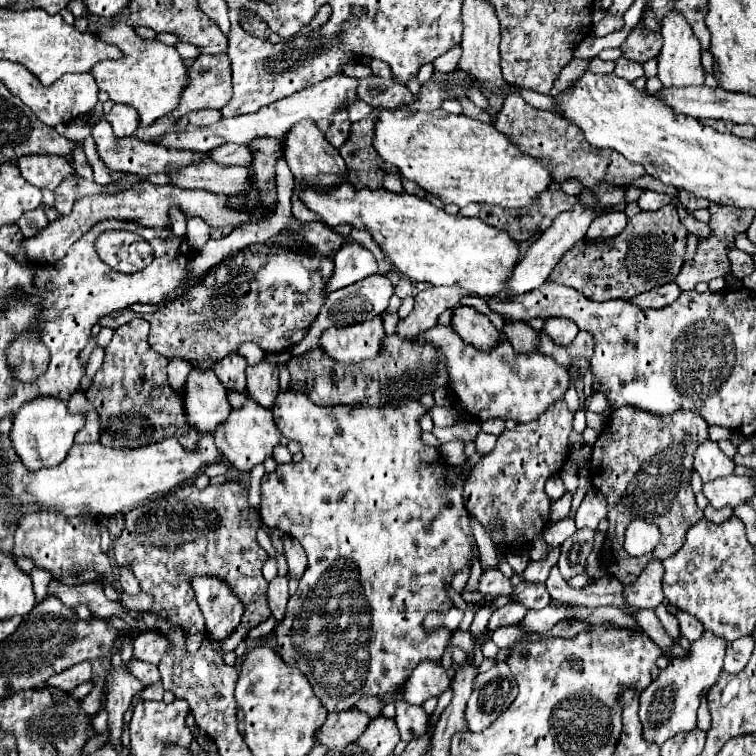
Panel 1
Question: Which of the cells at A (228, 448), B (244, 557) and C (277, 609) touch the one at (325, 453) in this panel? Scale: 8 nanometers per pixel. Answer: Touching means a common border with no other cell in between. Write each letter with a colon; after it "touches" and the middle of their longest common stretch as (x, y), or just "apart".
A: touches (276, 425)
B: touches (260, 517)
C: touches (285, 610)

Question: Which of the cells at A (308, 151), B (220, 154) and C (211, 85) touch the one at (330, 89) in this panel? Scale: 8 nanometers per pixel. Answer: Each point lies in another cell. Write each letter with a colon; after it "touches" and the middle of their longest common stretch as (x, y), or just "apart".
A: touches (297, 122)
B: touches (226, 143)
C: touches (167, 132)

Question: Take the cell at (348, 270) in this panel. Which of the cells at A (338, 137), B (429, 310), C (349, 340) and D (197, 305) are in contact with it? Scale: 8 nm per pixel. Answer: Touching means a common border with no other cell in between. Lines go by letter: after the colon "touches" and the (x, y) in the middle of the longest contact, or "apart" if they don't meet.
A: apart
B: apart
C: apart
D: touches (329, 276)

